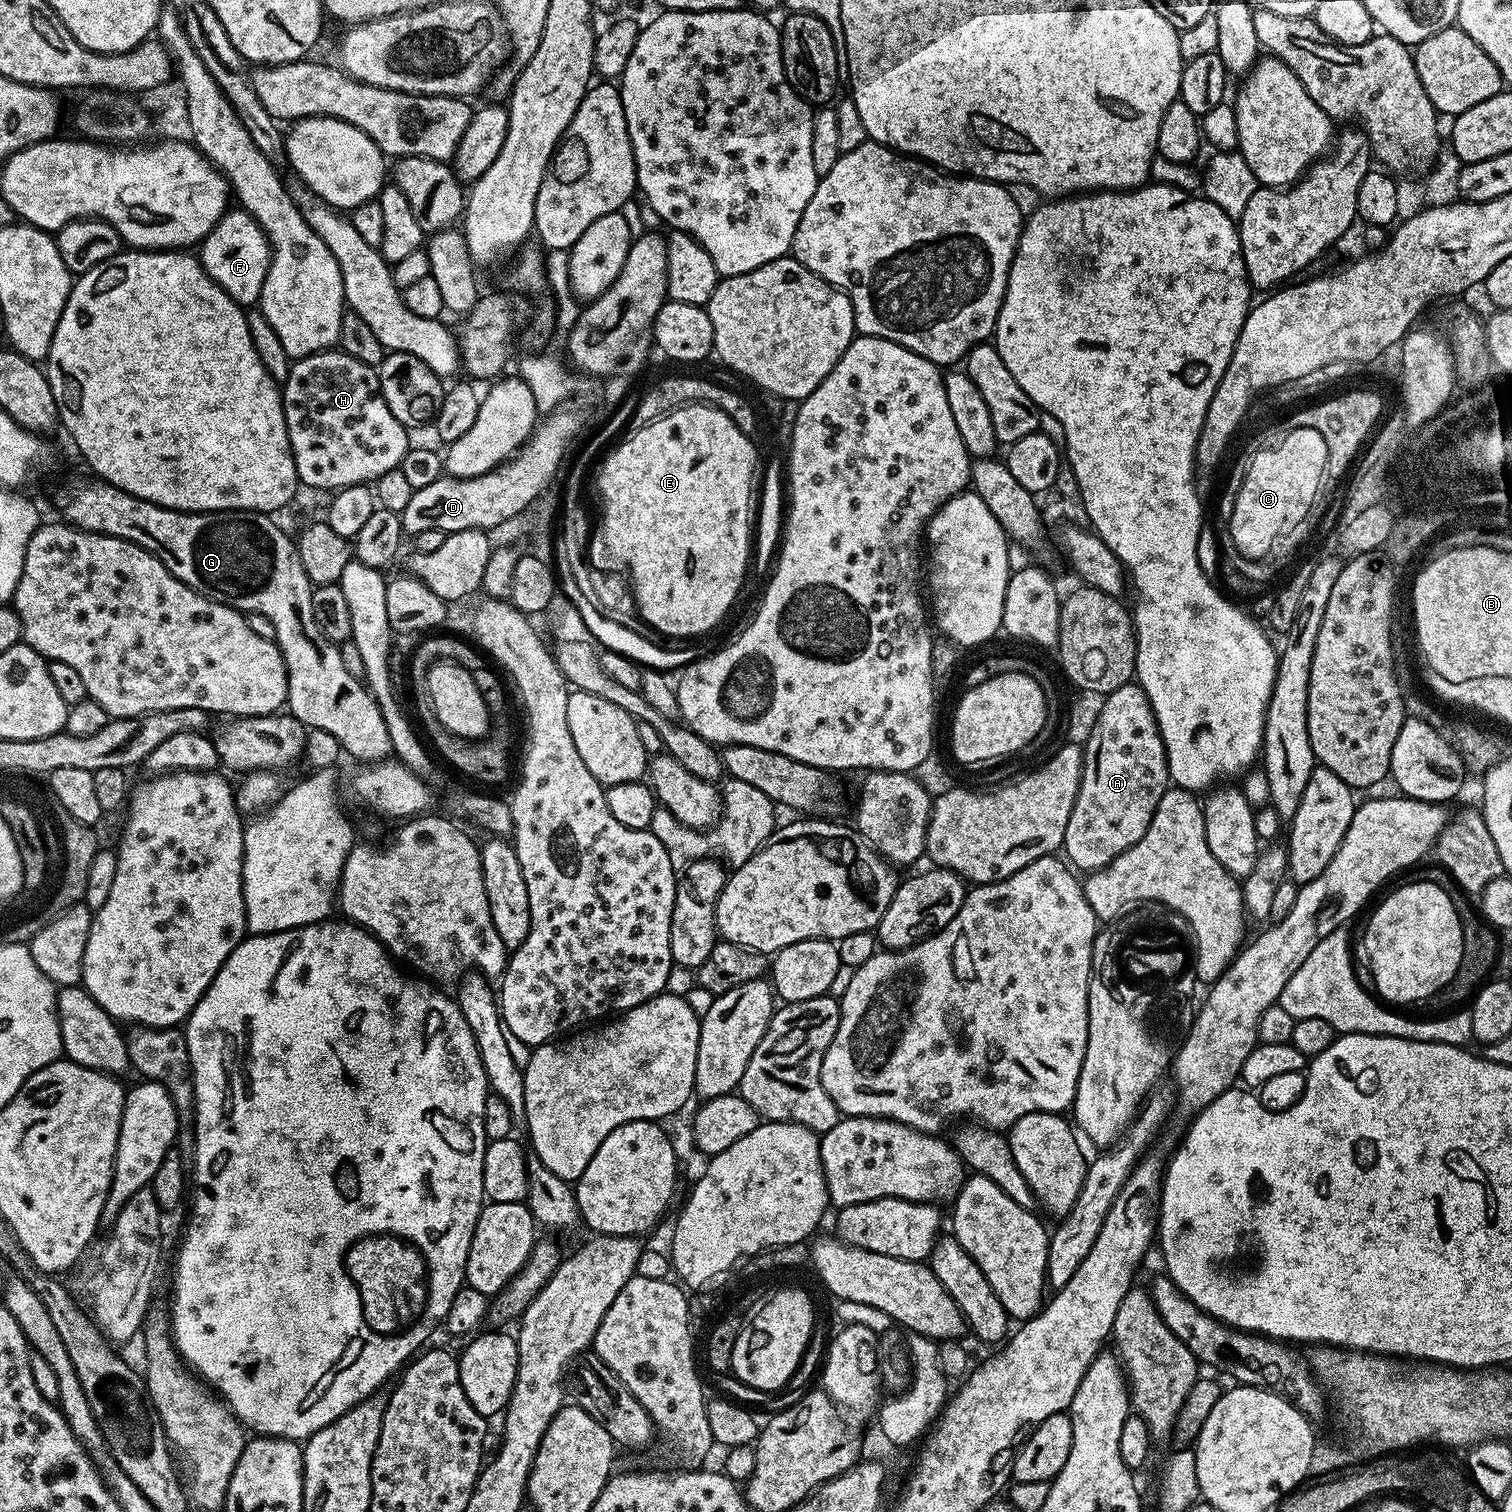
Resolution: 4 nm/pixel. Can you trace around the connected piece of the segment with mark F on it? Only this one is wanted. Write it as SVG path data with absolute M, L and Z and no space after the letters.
M229 210L200 241L198 259L206 275L231 300L241 306L252 306L259 301L260 291L266 282L266 274L272 261L272 248L268 245L266 234L260 229L260 223L249 212Z

